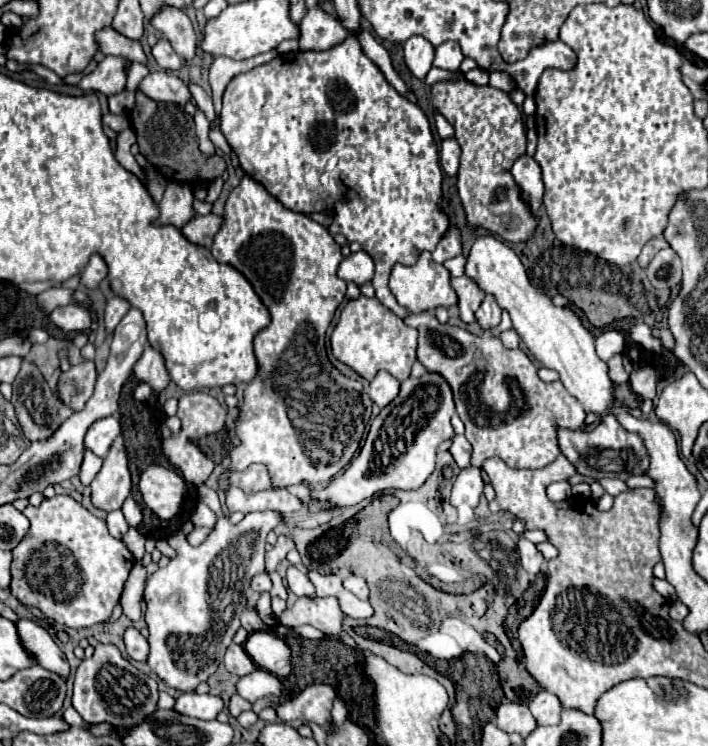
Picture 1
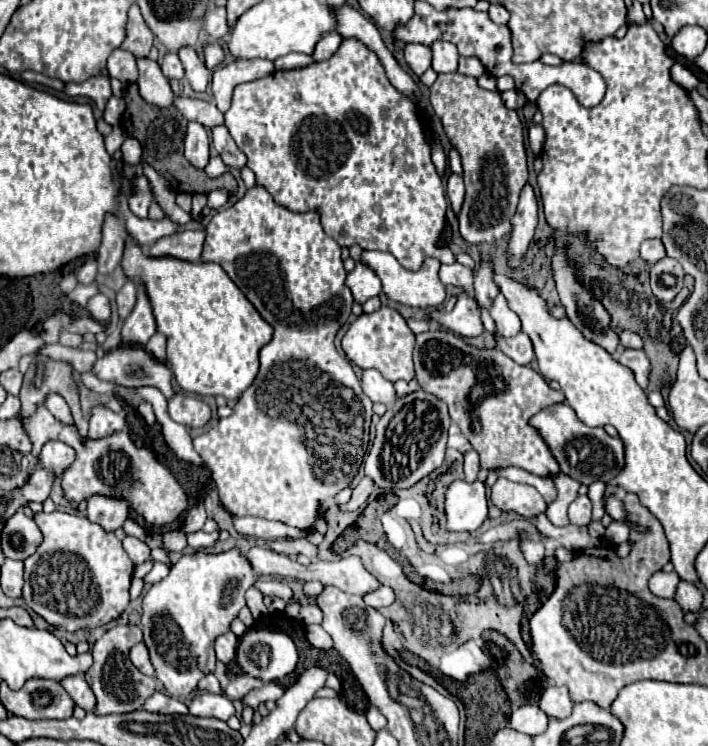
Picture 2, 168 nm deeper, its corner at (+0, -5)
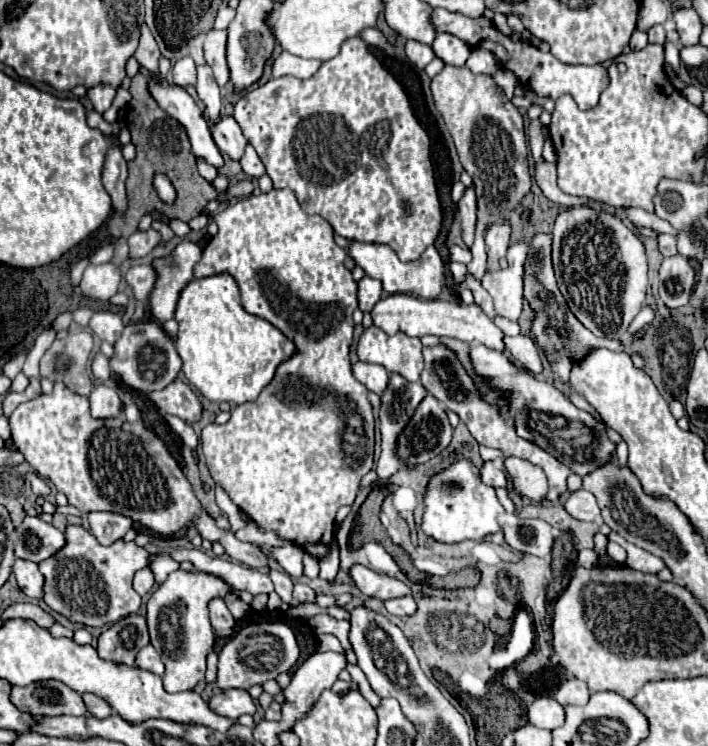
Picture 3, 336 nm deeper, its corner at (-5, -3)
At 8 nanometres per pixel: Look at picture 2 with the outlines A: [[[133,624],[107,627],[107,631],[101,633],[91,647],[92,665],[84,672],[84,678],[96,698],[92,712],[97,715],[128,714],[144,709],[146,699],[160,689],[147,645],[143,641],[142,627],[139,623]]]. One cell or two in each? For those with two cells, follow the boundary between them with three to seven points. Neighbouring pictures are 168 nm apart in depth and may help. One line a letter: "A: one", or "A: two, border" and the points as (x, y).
A: two, border (142, 641), (137, 642), (130, 649), (128, 659), (140, 671), (153, 677)

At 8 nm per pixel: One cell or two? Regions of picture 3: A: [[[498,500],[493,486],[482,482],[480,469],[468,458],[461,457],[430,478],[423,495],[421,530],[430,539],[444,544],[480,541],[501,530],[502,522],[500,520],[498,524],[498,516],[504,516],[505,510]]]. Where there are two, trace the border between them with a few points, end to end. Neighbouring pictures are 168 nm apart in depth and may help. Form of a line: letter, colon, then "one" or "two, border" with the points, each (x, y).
A: one

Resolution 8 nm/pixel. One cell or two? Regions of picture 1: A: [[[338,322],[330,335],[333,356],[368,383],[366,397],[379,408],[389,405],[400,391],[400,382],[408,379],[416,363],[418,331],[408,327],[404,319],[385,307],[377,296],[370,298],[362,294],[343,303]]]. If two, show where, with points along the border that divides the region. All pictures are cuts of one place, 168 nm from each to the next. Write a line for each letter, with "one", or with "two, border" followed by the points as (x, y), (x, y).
A: two, border (400, 381), (388, 371), (380, 369), (367, 382)

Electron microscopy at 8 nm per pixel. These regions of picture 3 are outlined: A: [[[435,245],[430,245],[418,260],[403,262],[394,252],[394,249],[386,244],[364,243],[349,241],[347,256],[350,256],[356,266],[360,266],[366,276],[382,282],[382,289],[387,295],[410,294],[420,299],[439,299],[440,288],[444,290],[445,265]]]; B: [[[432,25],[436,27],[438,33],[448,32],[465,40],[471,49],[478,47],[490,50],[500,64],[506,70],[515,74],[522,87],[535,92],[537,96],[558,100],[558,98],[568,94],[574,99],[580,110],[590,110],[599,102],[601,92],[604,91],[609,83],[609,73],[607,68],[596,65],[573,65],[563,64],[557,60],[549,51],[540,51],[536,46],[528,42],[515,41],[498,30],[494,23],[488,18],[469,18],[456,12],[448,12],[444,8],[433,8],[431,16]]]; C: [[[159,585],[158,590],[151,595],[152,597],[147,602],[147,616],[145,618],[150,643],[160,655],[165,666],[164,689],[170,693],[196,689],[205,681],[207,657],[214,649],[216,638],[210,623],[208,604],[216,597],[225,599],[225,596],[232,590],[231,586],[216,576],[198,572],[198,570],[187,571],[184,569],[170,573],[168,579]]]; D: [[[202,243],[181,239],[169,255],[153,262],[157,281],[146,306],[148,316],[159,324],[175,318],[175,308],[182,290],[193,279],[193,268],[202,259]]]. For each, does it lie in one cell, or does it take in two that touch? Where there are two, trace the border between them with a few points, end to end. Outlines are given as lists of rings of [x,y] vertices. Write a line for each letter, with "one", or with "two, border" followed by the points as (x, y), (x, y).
A: one
B: one
C: one
D: one

